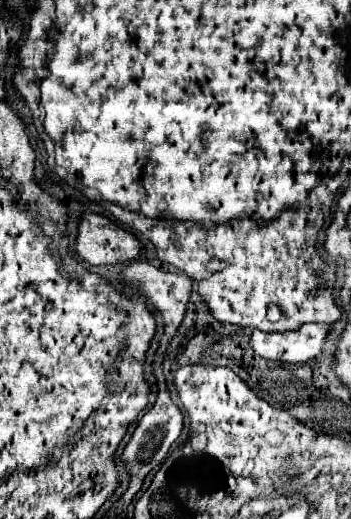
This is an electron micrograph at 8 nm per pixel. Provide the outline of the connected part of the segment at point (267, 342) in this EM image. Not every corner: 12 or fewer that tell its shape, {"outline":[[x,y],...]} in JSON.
{"outline":[[307,323],[297,331],[253,331],[255,355],[305,363],[319,355],[331,325]]}

